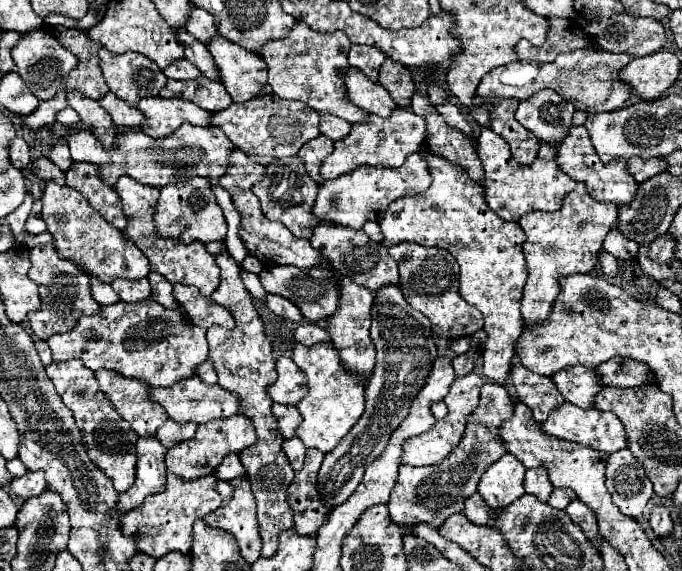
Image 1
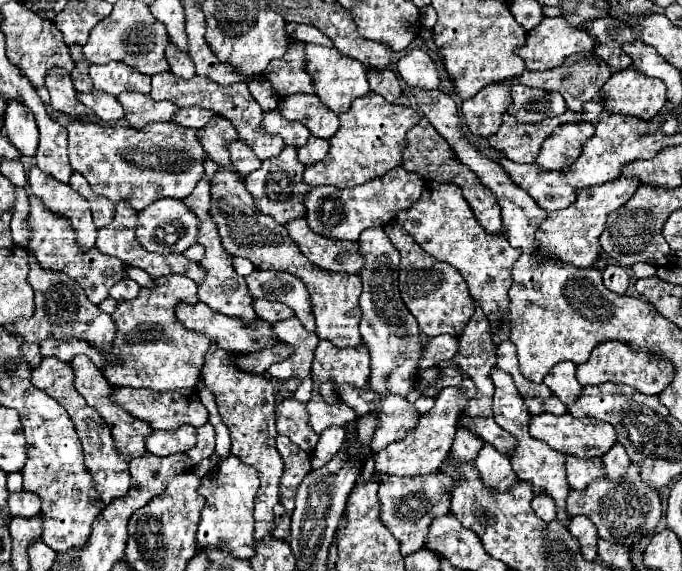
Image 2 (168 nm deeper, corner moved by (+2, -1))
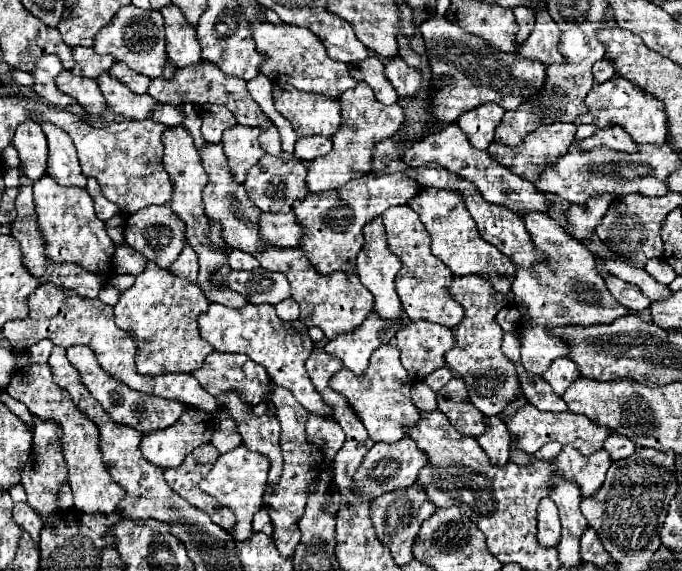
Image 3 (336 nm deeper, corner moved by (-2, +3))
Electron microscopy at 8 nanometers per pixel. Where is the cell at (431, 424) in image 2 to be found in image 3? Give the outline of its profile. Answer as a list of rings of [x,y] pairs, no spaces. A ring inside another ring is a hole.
[[[401,438],[395,444],[387,444],[387,442],[375,442],[375,446],[365,454],[361,466],[355,472],[355,478],[351,482],[351,490],[359,496],[367,496],[367,498],[377,498],[385,492],[393,492],[399,488],[407,488],[415,482],[419,470],[427,464],[427,456],[415,446],[415,442],[411,442],[411,438]]]

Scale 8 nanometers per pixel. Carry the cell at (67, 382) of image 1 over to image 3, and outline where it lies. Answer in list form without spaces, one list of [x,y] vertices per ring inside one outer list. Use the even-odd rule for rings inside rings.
[[[27,366],[13,374],[11,384],[7,386],[7,394],[19,402],[23,402],[31,414],[35,414],[43,422],[55,422],[61,428],[61,450],[69,470],[69,484],[73,488],[75,508],[87,514],[111,514],[123,498],[123,490],[111,482],[111,474],[103,466],[99,456],[99,430],[95,430],[93,422],[87,422],[85,414],[79,414],[75,406],[71,406],[71,398],[67,398],[65,390],[59,390],[51,378],[51,368],[43,366]]]

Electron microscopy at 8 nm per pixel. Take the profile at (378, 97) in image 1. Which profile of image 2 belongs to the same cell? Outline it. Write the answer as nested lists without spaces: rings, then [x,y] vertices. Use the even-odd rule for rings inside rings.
[[[307,44],[307,72],[315,78],[315,94],[319,100],[335,114],[343,114],[351,108],[351,102],[369,94],[369,82],[367,82],[367,70],[365,66],[355,60],[339,54],[335,48],[323,48],[315,44]]]

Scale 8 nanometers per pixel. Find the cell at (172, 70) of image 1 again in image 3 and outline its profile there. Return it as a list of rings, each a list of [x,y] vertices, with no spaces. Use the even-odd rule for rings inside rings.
[[[169,4],[161,10],[165,20],[165,40],[167,40],[167,56],[175,66],[191,66],[201,60],[201,46],[195,36],[195,28],[185,20],[179,6]]]

